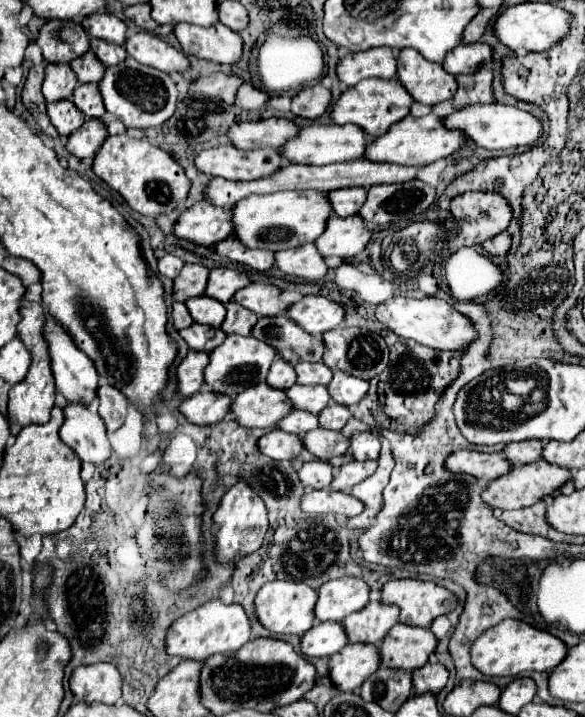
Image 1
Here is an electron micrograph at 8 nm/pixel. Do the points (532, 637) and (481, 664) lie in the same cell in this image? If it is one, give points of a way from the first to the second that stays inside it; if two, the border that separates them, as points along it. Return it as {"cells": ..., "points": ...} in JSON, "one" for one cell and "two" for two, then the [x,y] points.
{"cells":"one","points":[[497,644]]}

